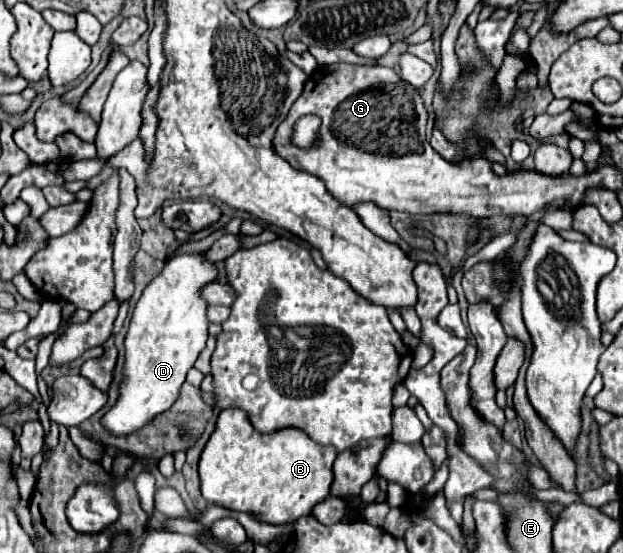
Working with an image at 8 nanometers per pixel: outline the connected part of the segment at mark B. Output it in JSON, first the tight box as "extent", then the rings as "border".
{"extent":[199,408,337,524],"border":[[[227,408],[221,410],[215,432],[211,434],[199,460],[201,494],[209,504],[221,504],[231,510],[249,512],[269,524],[289,524],[299,520],[301,516],[307,516],[315,504],[323,502],[329,496],[335,458],[337,450],[333,446],[315,444],[305,436],[305,432],[297,428],[281,428],[269,434],[261,434],[253,428],[245,410]]]}

